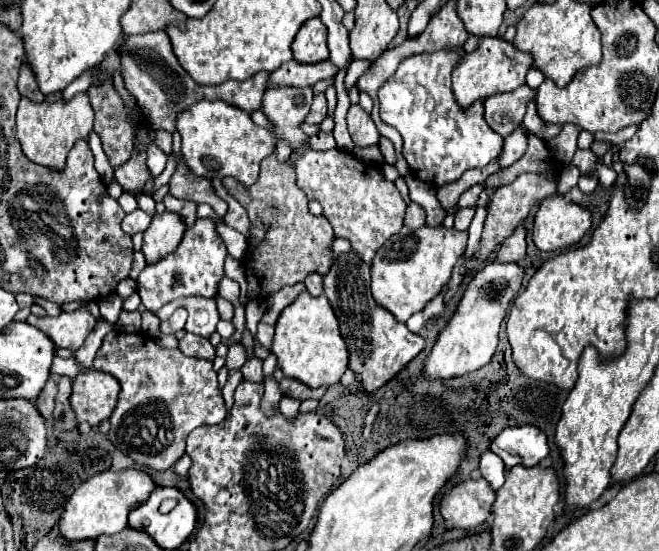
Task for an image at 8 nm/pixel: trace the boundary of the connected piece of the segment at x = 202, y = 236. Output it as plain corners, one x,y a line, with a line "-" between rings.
205,217
197,219
183,235
179,247
157,263
147,265
137,277
137,293
149,311
159,311
163,305
179,297
215,297
219,283
225,277
223,263
227,259
227,247
217,233
215,221

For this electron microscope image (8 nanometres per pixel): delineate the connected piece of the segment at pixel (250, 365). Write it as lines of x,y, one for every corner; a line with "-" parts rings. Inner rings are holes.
251,357
251,359
247,359
247,363
241,367
243,379
261,383
261,381
263,381
263,369
261,369
261,367
263,367
263,359
259,359
259,357

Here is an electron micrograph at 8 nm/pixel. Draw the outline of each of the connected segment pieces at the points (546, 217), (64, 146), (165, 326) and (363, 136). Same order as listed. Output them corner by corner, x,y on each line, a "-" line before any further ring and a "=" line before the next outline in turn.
555,193
539,203
539,211
533,221
533,243
541,251
561,249
577,243
591,227
589,209
565,201
563,195
=
77,93
69,101
55,101
55,103
35,103
31,99
21,99
17,111
17,139
21,143
23,153
33,163
63,169
65,157
73,143
81,137
87,137
93,129
93,107
85,93
=
179,307
167,321
161,323
161,333
179,333
179,331
183,331
185,321
187,321
185,307
=
351,105
349,113
347,113
347,127
349,127
349,133
355,141
355,145
359,145
359,147
377,145
381,139
375,121
359,105

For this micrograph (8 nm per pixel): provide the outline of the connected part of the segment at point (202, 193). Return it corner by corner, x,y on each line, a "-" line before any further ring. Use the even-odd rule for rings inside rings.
181,161
175,175
171,177
169,181
169,193
175,195
177,199
189,199
189,201
195,201
195,203
209,203
217,215
225,215
229,205
227,201
223,201
221,197
217,197
211,189
211,183
207,179
201,179
201,177
195,177
193,173
189,173
187,165

